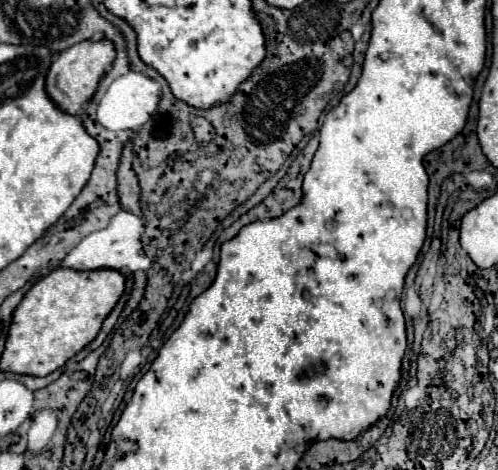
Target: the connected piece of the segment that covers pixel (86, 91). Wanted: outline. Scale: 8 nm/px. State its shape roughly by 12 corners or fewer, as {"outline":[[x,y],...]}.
{"outline":[[107,39],[59,53],[47,93],[75,115],[115,61]]}

